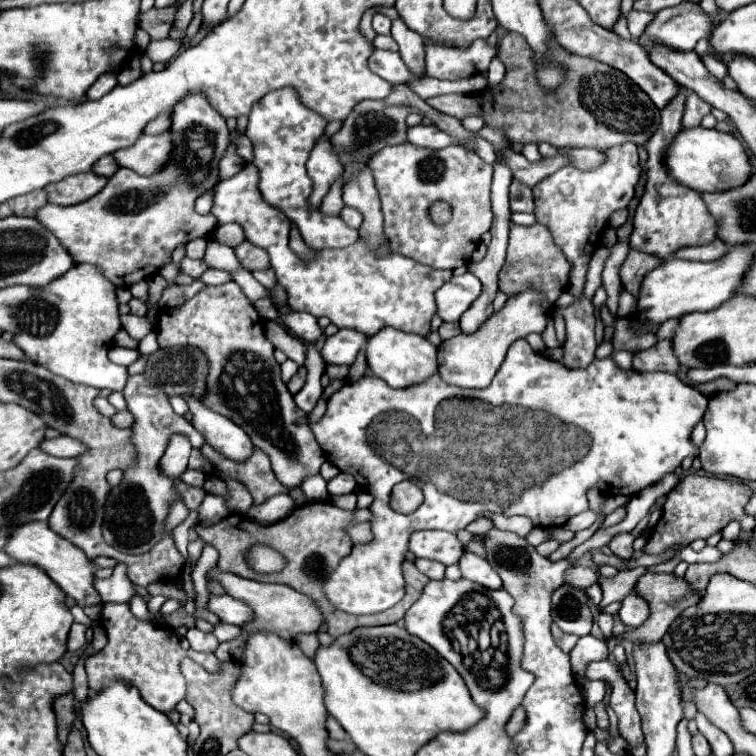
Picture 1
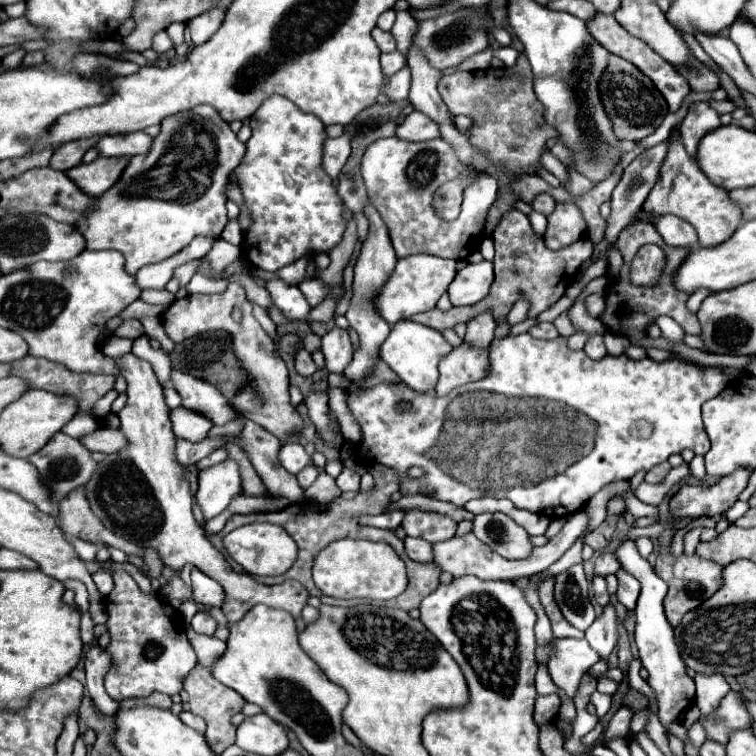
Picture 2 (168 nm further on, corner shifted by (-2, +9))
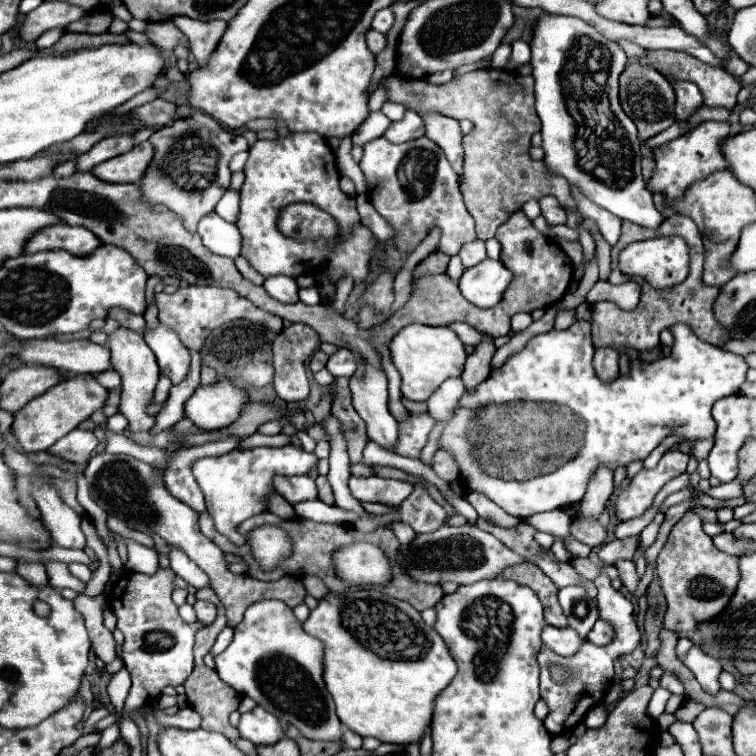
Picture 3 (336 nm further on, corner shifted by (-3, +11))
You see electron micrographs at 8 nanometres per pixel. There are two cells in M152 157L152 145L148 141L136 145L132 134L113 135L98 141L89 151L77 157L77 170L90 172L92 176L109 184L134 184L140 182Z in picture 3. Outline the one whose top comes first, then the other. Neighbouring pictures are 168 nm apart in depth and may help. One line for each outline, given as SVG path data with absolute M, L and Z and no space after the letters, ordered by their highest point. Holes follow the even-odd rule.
M129 133L105 137L105 139L95 143L89 151L77 157L77 170L89 172L98 163L122 155L135 146L134 135Z
M145 141L122 155L98 163L89 172L109 184L134 184L140 182L152 157L152 145Z

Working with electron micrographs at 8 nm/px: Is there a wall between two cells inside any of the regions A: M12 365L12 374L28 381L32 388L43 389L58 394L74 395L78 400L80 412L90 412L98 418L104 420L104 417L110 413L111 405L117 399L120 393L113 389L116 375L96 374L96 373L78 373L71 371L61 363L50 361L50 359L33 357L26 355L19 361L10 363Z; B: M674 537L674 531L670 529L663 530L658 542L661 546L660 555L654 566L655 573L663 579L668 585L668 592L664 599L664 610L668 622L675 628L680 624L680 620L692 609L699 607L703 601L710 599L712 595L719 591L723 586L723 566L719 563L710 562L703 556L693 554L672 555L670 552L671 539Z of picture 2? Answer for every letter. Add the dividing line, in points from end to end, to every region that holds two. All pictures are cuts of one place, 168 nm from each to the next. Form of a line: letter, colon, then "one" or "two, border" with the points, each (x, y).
A: two, border (113, 389), (108, 390), (92, 405), (91, 412)
B: one

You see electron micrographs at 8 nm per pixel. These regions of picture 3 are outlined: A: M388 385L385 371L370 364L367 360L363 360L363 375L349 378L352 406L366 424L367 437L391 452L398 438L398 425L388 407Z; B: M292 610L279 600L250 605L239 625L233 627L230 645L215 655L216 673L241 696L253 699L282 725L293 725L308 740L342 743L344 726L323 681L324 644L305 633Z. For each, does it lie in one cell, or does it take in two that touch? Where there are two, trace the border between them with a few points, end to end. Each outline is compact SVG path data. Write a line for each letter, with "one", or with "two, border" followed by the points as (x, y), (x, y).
A: one
B: one

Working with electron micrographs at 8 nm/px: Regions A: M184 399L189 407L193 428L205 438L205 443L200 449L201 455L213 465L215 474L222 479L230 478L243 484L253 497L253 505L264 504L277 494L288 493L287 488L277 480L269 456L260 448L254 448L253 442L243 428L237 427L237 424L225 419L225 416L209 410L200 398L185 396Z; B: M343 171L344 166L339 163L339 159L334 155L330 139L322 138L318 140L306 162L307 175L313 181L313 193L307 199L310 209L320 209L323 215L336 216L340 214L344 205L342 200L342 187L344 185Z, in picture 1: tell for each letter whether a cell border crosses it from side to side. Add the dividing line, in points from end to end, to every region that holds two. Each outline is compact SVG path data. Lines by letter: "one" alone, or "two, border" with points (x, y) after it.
A: two, border (205, 443), (229, 459), (240, 462), (246, 460), (254, 448)
B: two, border (341, 175), (328, 187), (319, 205), (320, 208)

